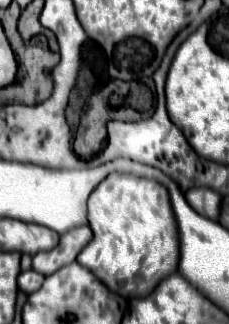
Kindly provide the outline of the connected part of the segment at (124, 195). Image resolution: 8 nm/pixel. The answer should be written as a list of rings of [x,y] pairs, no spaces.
[[[109,174],[89,198],[89,226],[93,240],[77,262],[91,270],[111,292],[125,298],[145,298],[159,280],[179,266],[179,230],[169,192],[155,180],[131,174]]]

